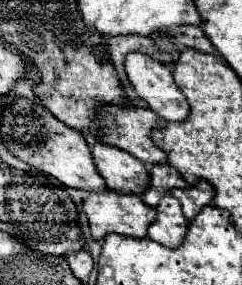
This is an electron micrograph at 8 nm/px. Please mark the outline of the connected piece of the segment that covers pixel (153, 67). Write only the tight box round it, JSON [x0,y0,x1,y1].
[126,53,190,121]

